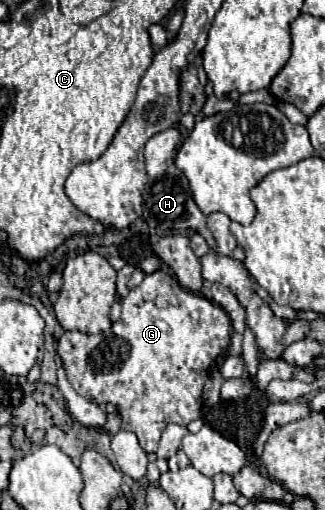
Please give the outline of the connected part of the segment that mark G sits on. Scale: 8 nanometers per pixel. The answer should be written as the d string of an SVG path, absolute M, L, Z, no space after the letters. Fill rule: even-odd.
M165 271L145 275L141 285L131 289L121 301L121 307L121 319L113 323L109 335L95 335L97 343L93 343L93 335L89 333L63 331L57 341L57 351L75 391L85 399L115 403L123 419L121 429L133 431L139 439L139 445L147 453L153 453L157 451L161 433L169 423L187 425L189 421L201 417L203 383L213 363L227 353L231 343L231 321L219 305L215 307L203 295L183 289L177 279Z

